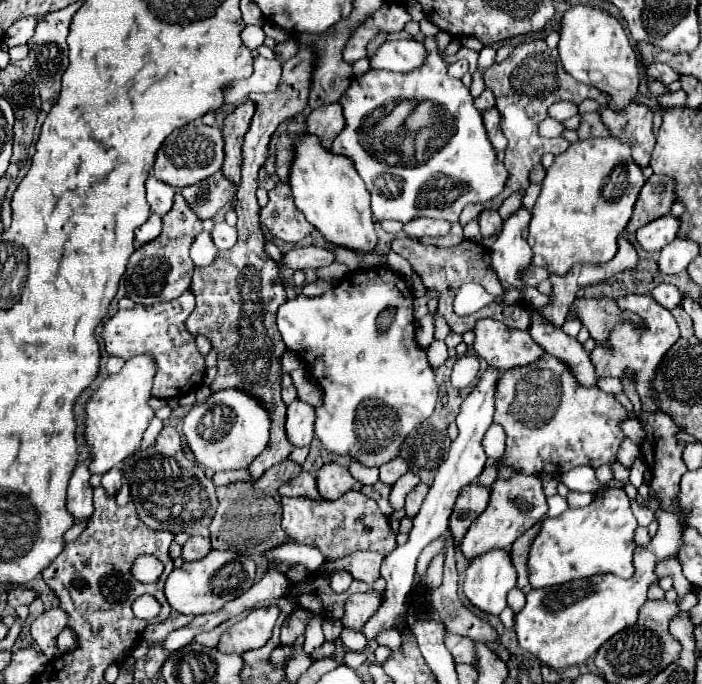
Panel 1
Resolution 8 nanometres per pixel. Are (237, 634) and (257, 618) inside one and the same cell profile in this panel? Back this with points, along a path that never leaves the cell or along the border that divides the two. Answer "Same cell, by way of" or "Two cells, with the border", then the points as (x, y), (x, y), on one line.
Same cell, by way of (244, 625)

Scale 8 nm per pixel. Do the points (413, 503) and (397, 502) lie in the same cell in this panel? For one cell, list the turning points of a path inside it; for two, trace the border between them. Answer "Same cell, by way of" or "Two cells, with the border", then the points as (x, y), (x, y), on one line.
Two cells, with the border (404, 508), (406, 497), (412, 492), (412, 489), (414, 489), (414, 487), (416, 487), (416, 485), (419, 485), (421, 482)

